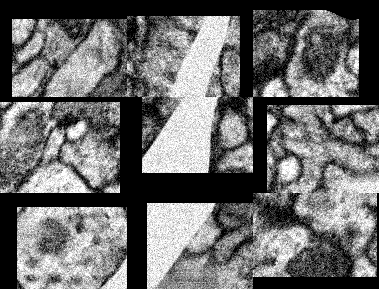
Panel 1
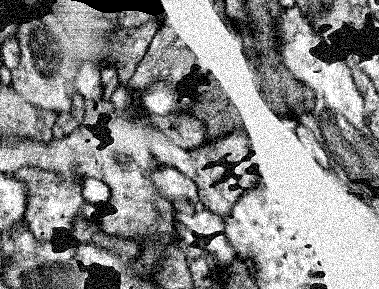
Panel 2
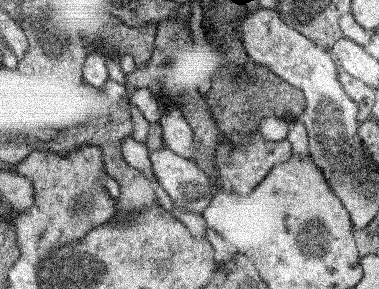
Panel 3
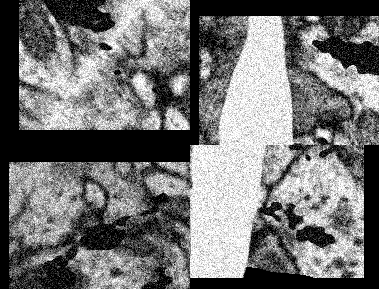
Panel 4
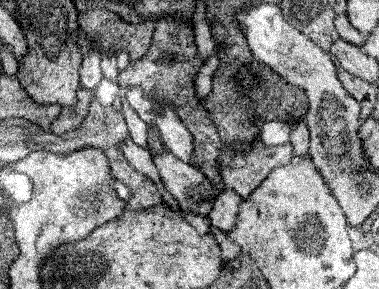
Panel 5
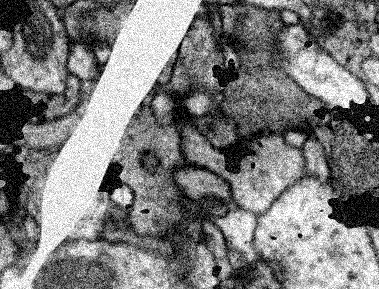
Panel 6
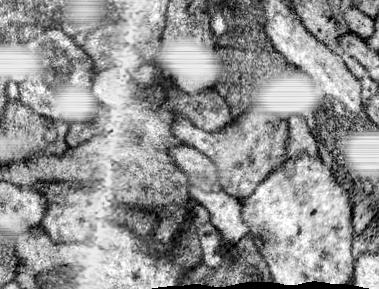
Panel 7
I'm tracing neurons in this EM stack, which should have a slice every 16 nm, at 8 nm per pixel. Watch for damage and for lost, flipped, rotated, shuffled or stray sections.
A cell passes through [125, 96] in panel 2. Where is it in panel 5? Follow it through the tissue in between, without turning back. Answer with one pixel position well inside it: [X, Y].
[145, 108]

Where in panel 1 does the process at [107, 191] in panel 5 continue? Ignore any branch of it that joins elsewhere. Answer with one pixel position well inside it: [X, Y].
[333, 199]

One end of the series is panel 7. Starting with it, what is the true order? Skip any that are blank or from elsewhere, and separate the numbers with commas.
7, 2, 6, 4, 1, 3, 5

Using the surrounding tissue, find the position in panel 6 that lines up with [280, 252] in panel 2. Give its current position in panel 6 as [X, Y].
[315, 255]

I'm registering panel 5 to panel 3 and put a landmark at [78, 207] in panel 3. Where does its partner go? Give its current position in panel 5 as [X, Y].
[82, 205]

